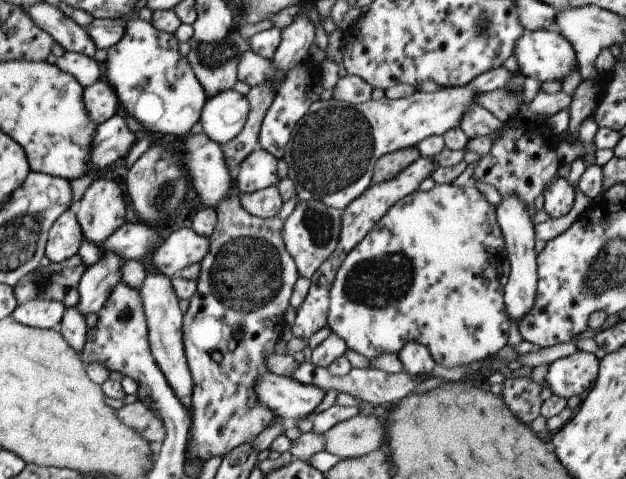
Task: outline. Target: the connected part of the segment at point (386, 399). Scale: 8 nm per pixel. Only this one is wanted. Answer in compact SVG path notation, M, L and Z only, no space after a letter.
M301 362L298 367L292 372L291 375L296 381L303 384L314 384L323 389L329 396L330 391L334 393L344 392L366 403L372 403L372 405L380 405L382 403L392 403L392 401L398 401L402 397L406 397L412 387L420 381L419 377L412 377L400 371L395 374L387 374L384 371L372 368L350 368L350 371L343 376L331 376L326 368L314 366L312 362Z

